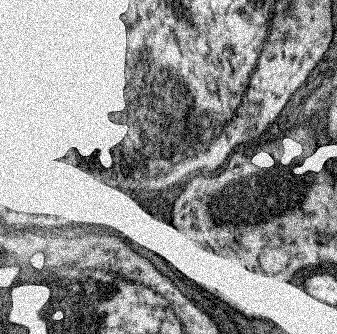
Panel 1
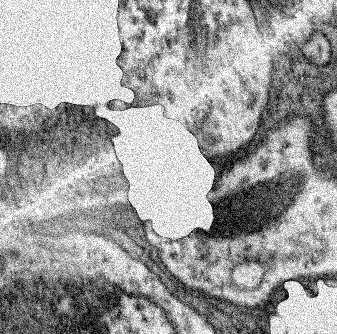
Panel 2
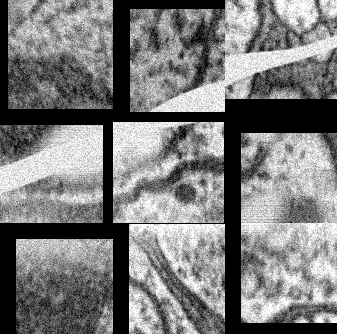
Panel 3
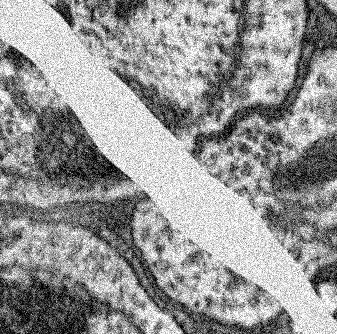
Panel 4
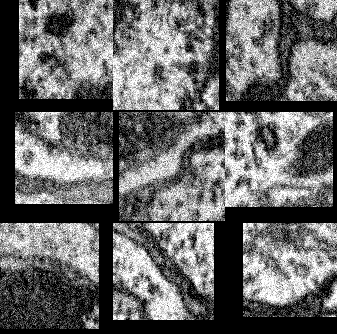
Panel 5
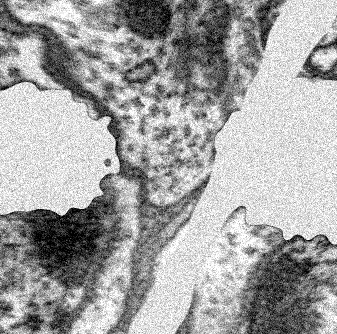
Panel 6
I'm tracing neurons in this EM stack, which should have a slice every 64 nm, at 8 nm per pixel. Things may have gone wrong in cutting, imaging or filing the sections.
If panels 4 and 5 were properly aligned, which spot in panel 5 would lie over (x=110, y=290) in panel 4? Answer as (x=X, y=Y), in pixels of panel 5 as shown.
(x=119, y=265)

